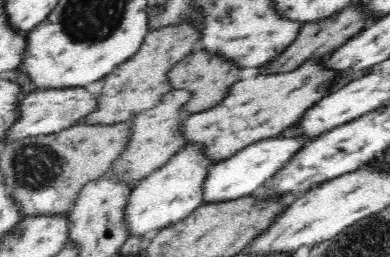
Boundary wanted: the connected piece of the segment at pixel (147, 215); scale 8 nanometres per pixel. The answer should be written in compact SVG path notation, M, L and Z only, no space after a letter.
M186 146L178 150L168 163L142 178L137 186L131 189L130 197L124 207L122 220L128 228L128 237L138 237L148 231L163 230L188 217L198 206L201 206L202 186L211 166L210 160L202 154L202 148Z

